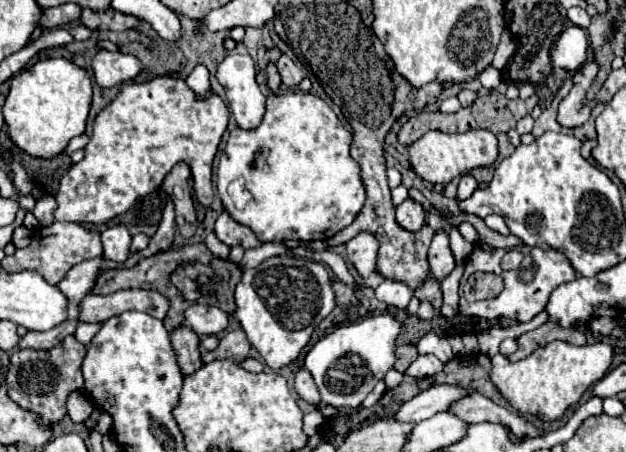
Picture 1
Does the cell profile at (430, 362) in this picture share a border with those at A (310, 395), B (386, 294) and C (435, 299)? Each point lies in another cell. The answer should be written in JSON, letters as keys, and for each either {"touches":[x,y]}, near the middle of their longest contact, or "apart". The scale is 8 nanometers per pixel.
{"A":"apart","B":"apart","C":"apart"}

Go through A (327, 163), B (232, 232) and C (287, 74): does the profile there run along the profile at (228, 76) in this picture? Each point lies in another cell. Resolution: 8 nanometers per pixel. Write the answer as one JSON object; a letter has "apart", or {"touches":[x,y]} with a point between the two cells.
{"A":{"touches":[259,124]},"B":"apart","C":"apart"}

